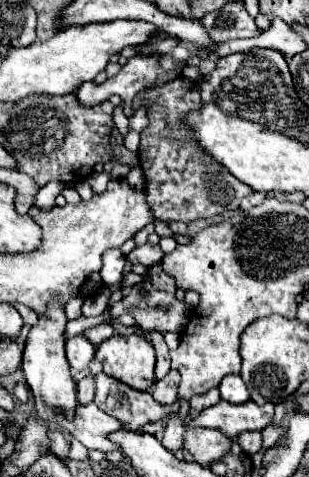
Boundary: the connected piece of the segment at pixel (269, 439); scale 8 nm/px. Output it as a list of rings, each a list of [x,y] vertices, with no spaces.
[[[274,423],[268,425],[264,430],[262,430],[262,449],[267,450],[274,447],[286,431],[287,429],[282,429],[282,427]]]

